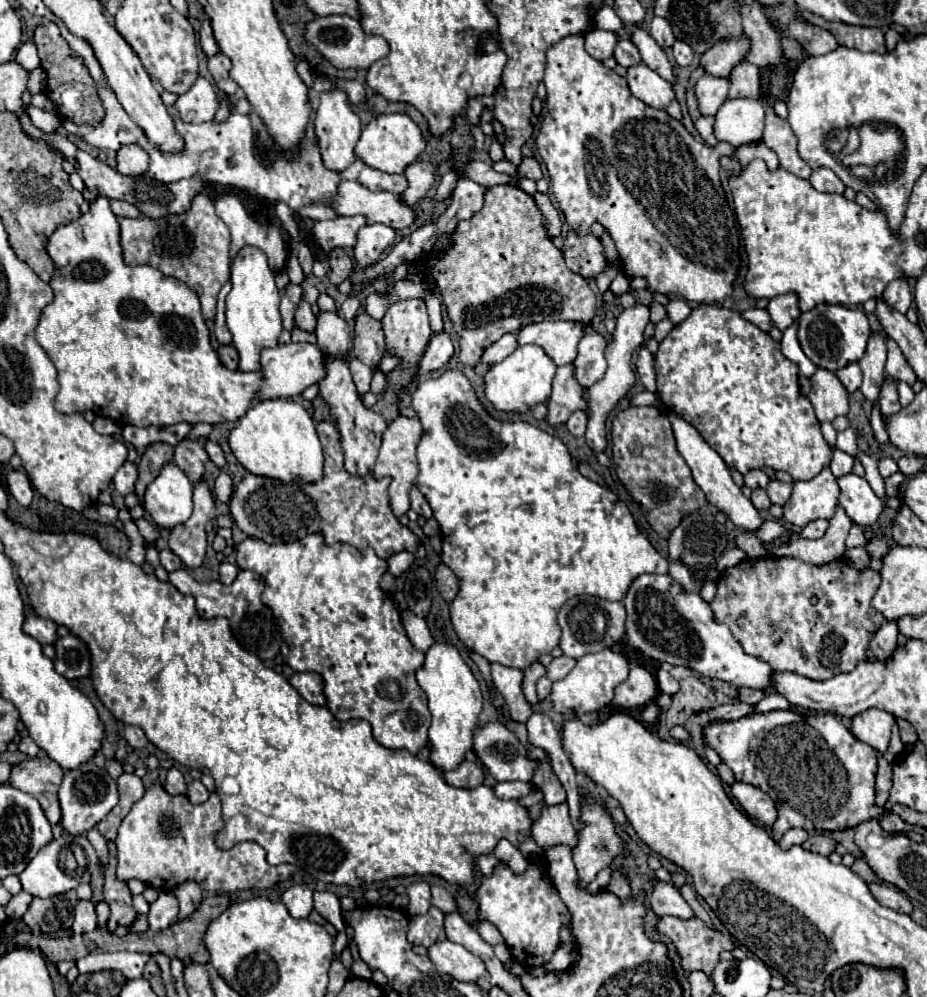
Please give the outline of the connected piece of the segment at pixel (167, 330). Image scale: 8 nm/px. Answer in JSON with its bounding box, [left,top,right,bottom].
[36,195,324,427]

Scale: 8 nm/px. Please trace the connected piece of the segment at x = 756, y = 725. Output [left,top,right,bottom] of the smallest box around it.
[704,709,884,841]

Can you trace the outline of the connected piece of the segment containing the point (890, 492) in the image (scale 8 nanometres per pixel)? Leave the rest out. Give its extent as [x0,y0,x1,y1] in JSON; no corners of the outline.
[885,471,906,496]

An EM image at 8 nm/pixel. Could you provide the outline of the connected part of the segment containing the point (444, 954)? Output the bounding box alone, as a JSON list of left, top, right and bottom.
[428,939,486,981]

